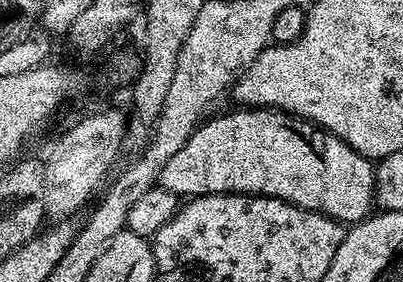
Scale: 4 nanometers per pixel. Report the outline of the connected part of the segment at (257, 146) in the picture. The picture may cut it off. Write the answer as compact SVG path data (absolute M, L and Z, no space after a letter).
M243 106L238 110L240 112L227 112L224 116L212 115L204 119L187 139L185 146L181 146L181 150L177 150L177 154L173 154L165 166L161 166L158 187L171 191L178 198L216 196L219 192L272 196L299 208L308 208L311 212L322 212L347 226L372 215L376 172L299 172L303 154L309 156L309 146L303 142L301 134L295 134L289 126L291 122L297 122L297 116L290 116L288 112L280 112L277 108Z

